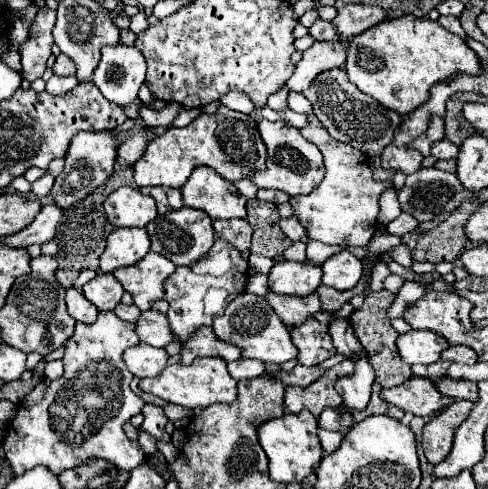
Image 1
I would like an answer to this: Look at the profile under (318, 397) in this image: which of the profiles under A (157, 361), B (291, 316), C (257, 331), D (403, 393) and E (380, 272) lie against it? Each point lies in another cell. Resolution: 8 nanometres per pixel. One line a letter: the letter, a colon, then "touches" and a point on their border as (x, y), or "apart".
A: apart
B: apart
C: apart
D: apart
E: apart

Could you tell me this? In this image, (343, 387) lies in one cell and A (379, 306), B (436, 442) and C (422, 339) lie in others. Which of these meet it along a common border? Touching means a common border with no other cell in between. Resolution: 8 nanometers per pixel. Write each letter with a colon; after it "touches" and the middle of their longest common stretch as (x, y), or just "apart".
A: touches (372, 368)
B: apart
C: apart

